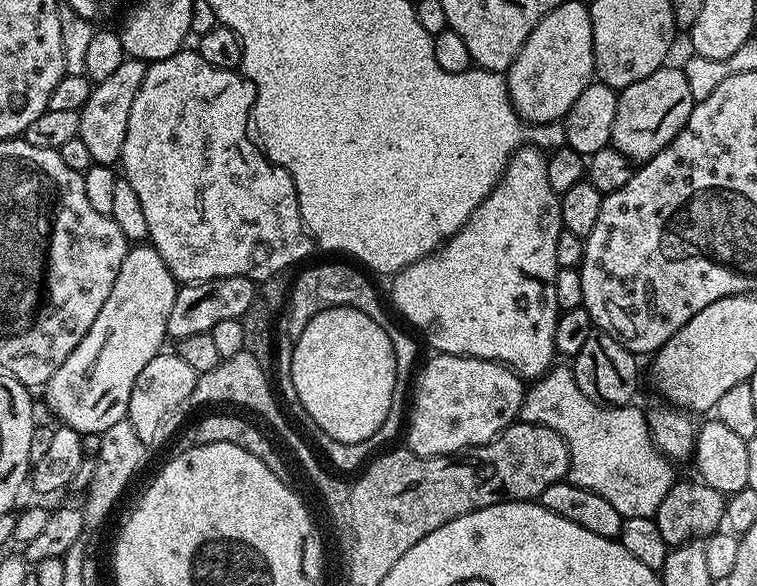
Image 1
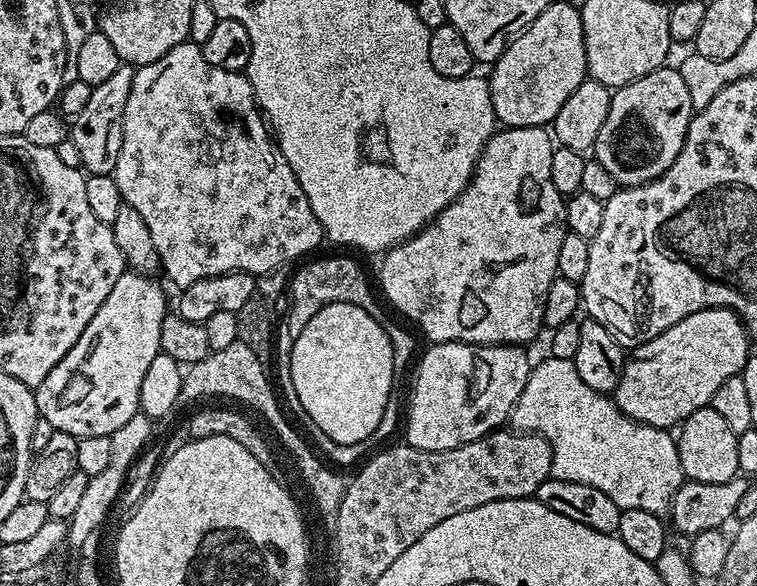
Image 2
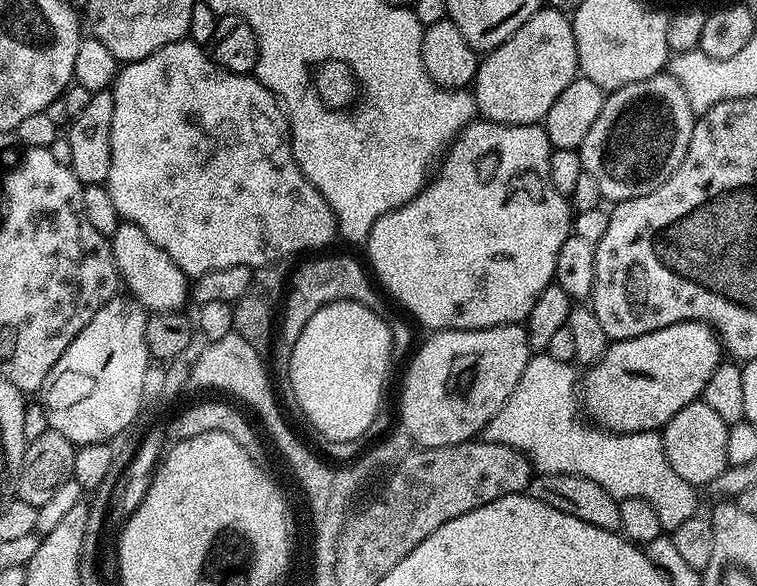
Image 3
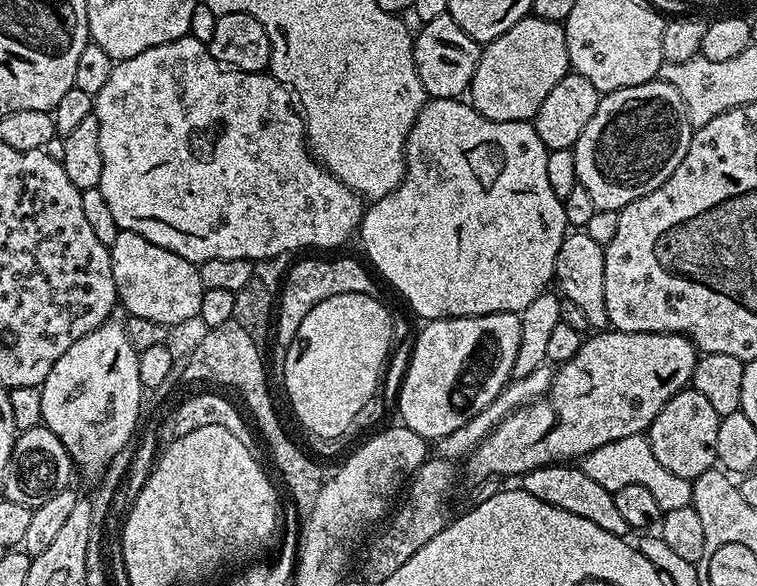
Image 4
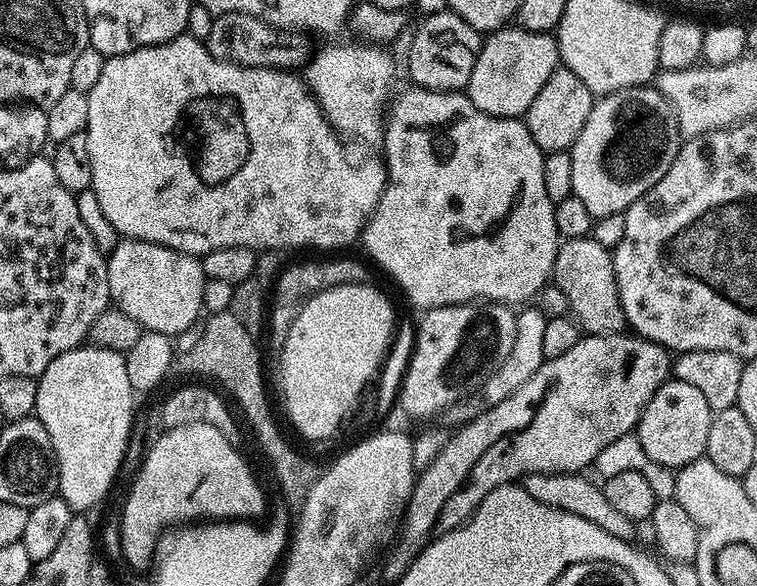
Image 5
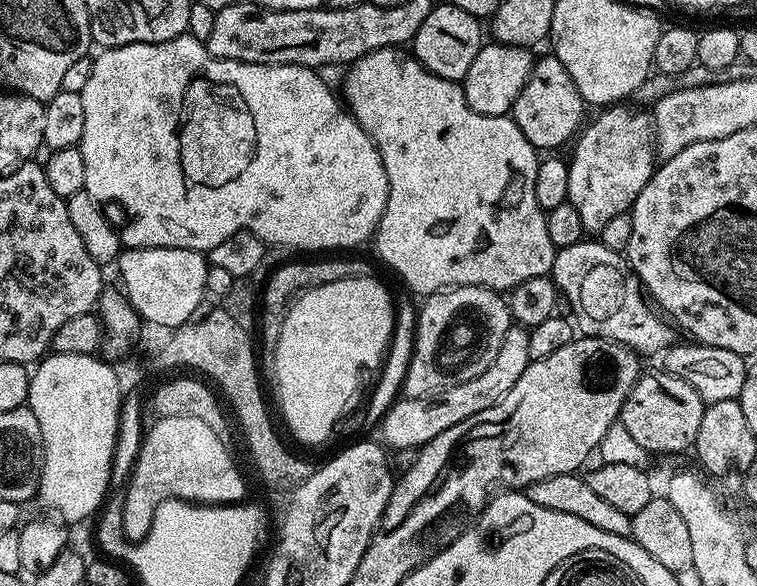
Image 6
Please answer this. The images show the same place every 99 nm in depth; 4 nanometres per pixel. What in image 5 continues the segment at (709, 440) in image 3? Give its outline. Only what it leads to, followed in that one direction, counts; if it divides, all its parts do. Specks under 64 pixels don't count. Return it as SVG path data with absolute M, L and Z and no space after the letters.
M669 378L654 394L654 398L646 402L634 435L640 439L642 450L646 450L654 464L675 470L705 455L713 415L710 402L706 402L705 396L695 386Z

